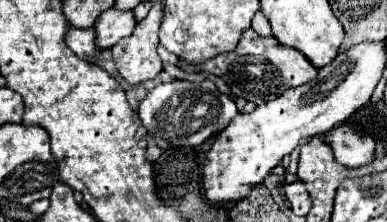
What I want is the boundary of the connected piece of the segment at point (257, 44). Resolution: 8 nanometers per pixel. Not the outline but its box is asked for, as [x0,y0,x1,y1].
[177,29,317,105]

